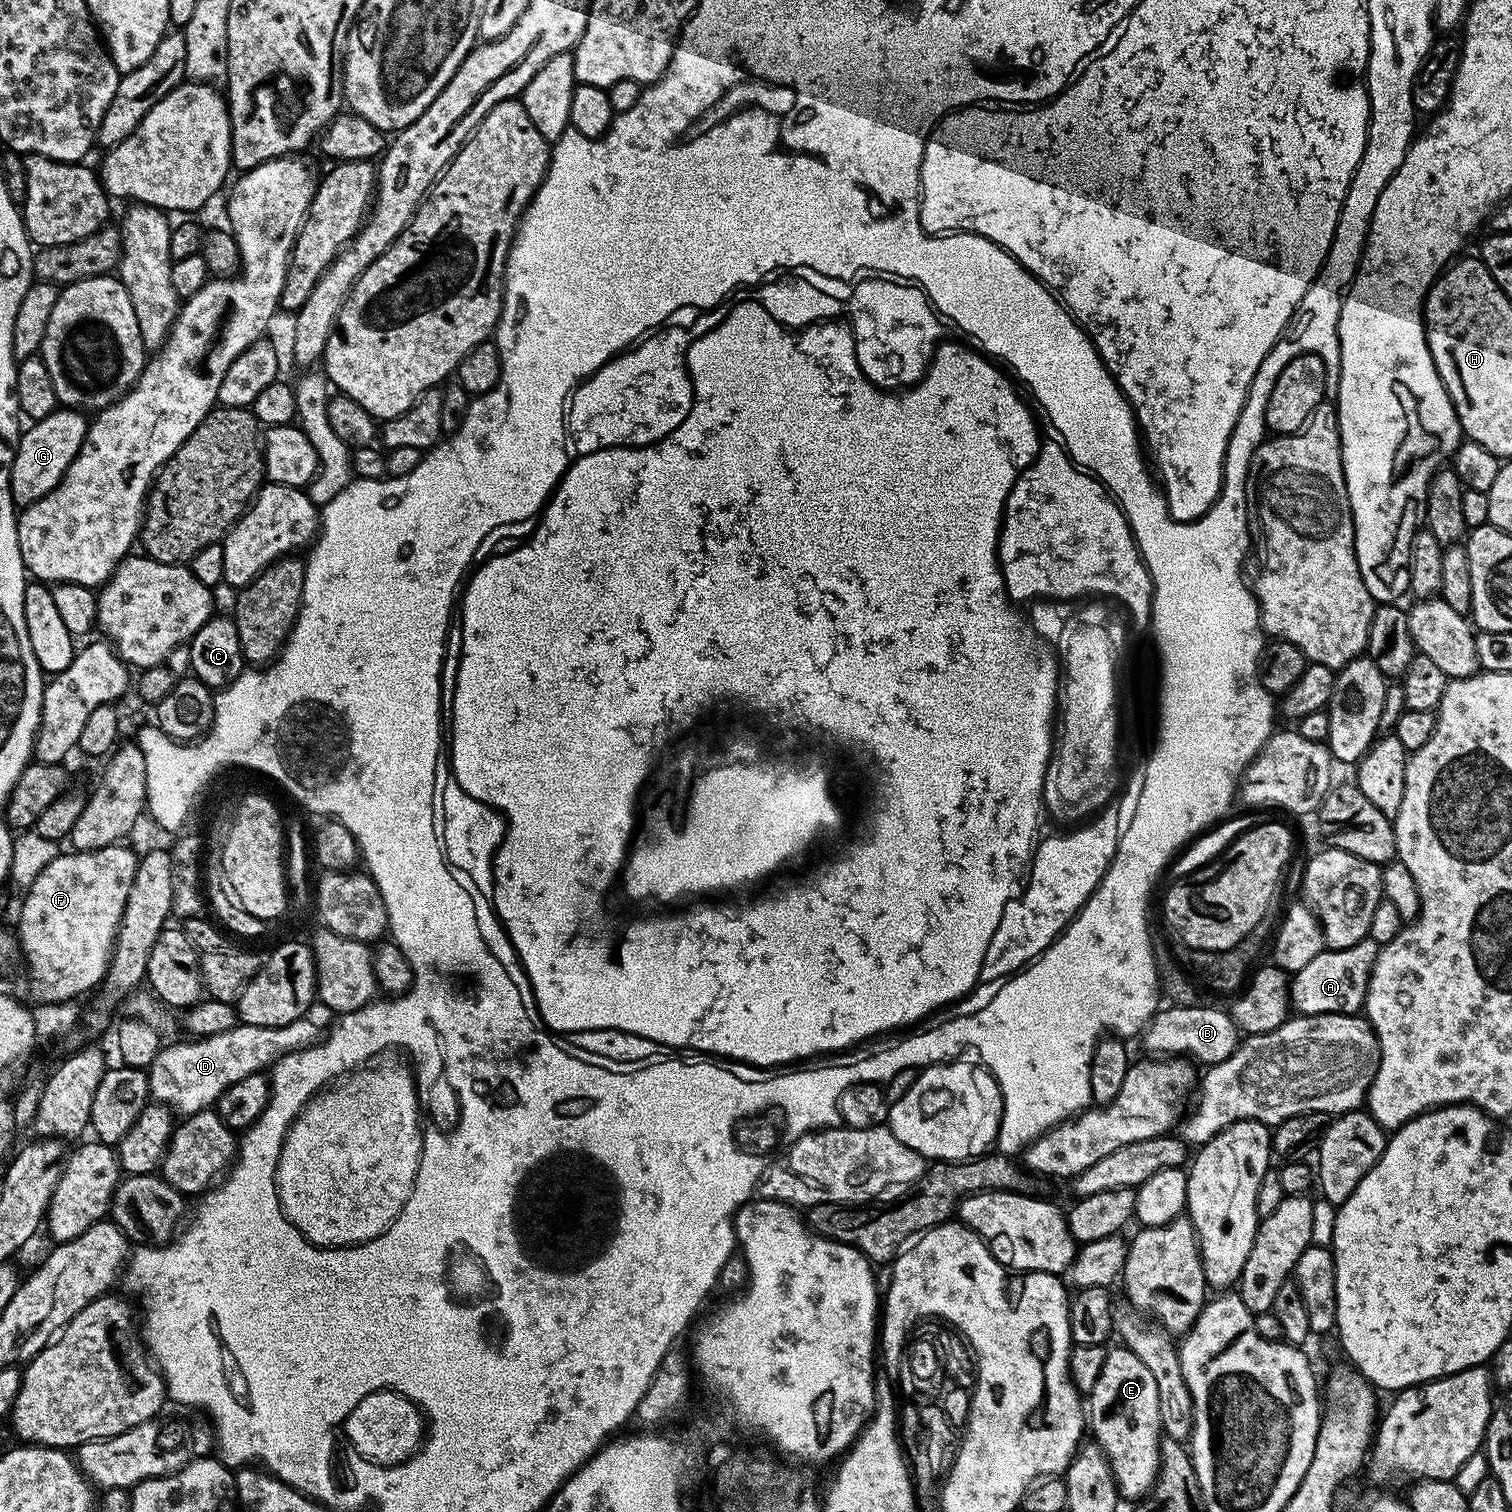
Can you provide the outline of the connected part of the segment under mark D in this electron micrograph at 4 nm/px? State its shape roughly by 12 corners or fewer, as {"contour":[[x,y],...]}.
{"contour":[[302,1017],[161,1047],[151,1099],[182,1116],[319,1041]]}

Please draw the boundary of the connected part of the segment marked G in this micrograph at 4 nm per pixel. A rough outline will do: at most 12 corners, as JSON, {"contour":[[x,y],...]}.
{"contour":[[60,406],[29,423],[10,470],[13,504],[58,486],[89,417]]}

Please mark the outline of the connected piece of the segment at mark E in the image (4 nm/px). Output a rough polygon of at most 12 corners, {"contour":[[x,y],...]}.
{"contour":[[1114,1347],[1086,1400],[1125,1501],[1160,1472],[1158,1385]]}

